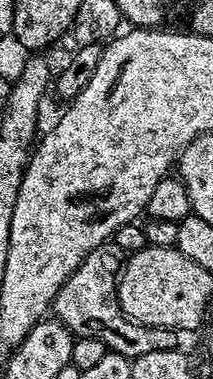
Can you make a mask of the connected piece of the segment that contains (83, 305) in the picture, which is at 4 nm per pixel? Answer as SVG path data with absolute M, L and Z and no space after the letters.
M107 242L96 246L80 262L80 266L60 286L52 305L52 312L75 337L95 336L111 352L133 358L154 350L170 350L179 347L179 333L172 328L153 328L129 320L118 307L118 278L124 264L120 246Z

